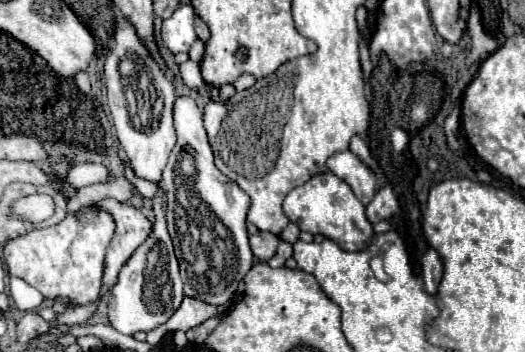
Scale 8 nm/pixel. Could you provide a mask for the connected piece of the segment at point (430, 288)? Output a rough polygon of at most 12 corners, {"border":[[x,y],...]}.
{"border":[[434,248],[422,258],[422,278],[428,294],[436,294],[444,272]]}

